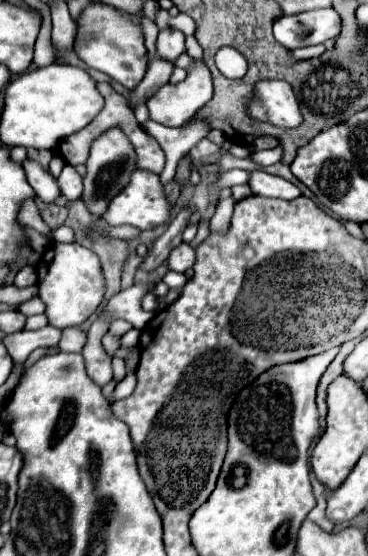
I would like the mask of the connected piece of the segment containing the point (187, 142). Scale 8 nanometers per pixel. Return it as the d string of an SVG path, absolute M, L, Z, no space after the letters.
M148 120L148 122L142 124L142 128L158 140L158 144L162 146L162 150L166 154L166 166L160 174L162 184L172 180L172 174L178 166L178 160L184 154L188 154L190 148L194 148L196 142L206 138L208 132L210 132L208 120L194 120L192 124L182 126L182 128L168 128L168 126L162 126L162 124Z

